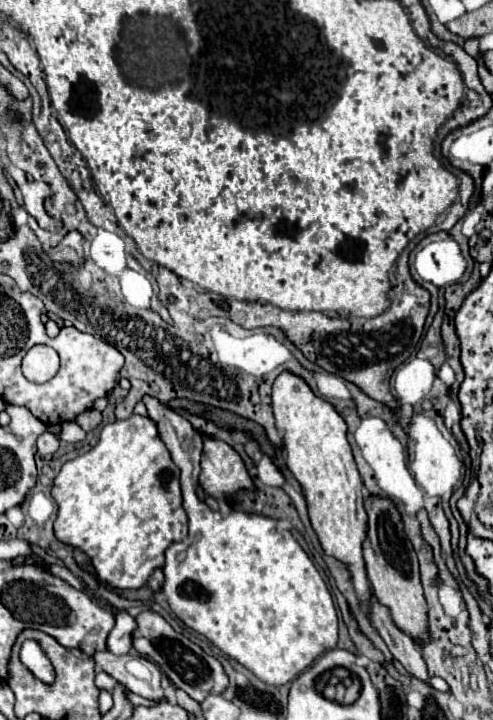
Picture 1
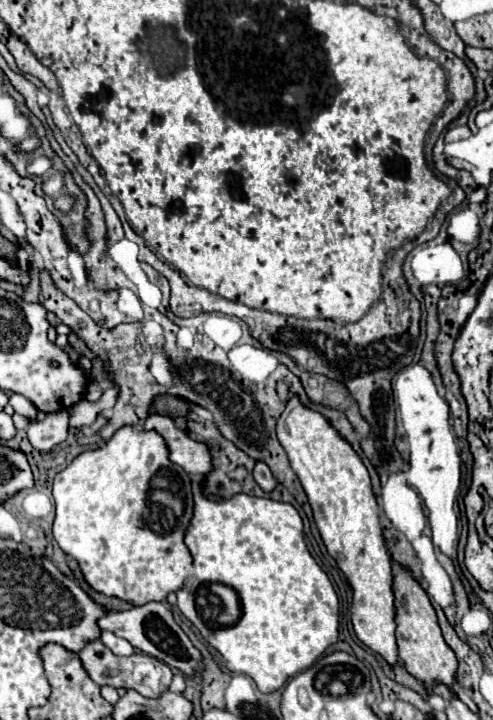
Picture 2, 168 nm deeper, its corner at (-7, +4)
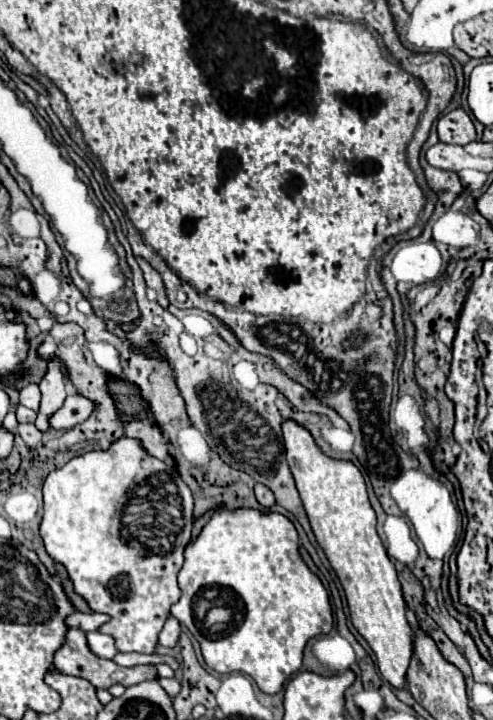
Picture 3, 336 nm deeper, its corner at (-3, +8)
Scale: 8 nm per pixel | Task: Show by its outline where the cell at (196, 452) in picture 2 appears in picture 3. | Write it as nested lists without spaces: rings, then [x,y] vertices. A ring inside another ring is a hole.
[[[130,421],[126,425],[126,435],[128,437],[134,437],[134,439],[140,439],[144,449],[154,455],[156,459],[160,461],[168,461],[172,459],[170,455],[170,449],[172,445],[168,441],[164,441],[160,429],[154,425],[154,423],[146,423],[146,421]]]

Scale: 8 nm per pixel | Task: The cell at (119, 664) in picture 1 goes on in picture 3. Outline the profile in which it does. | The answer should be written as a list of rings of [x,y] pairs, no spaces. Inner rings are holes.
[[[68,629],[66,635],[66,643],[56,651],[54,655],[54,663],[52,667],[60,673],[66,675],[76,675],[76,677],[84,677],[88,679],[96,689],[108,689],[114,683],[122,683],[124,687],[130,687],[134,683],[142,683],[146,679],[158,679],[156,667],[154,665],[136,665],[136,667],[122,667],[116,665],[112,659],[100,659],[96,657],[90,649],[88,649],[88,641],[86,641],[86,633],[80,629]]]

